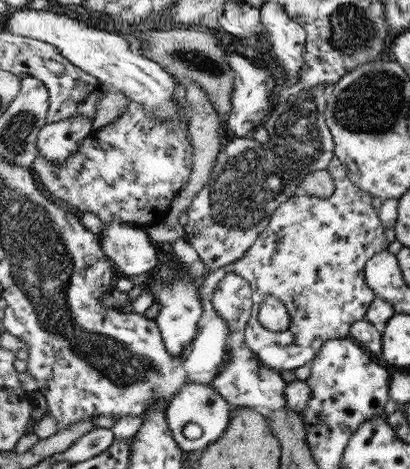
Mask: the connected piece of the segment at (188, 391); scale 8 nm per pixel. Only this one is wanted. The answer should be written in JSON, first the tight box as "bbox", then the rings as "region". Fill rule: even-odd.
{"bbox":[165,382,236,453],"region":[[[190,382],[189,384],[184,384],[180,388],[180,392],[174,396],[172,402],[168,403],[165,416],[167,416],[169,430],[172,432],[177,444],[184,451],[200,453],[205,447],[215,443],[224,434],[232,412],[236,408],[236,405],[230,404],[227,398],[221,396],[221,393],[211,384],[193,384]],[[191,422],[199,424],[203,430],[203,434],[199,439],[190,440],[183,435],[183,427],[186,424],[191,424]]]}

